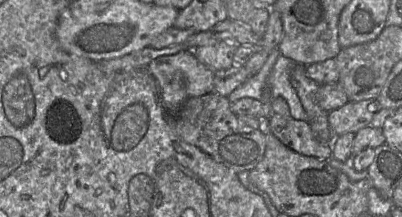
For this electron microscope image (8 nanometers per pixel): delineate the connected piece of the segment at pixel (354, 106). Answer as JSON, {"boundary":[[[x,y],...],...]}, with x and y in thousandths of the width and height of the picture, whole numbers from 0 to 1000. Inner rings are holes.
{"boundary":[[[935,461],[866,465],[858,484],[816,521],[816,562],[833,627],[886,613],[920,576],[935,516],[948,502]]]}

